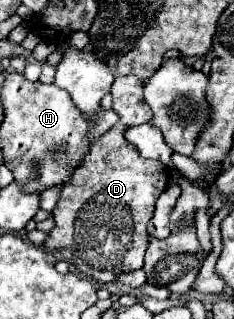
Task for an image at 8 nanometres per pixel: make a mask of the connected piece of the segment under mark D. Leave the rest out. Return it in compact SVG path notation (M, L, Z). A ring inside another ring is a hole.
M137 76L115 78L115 82L111 86L111 96L113 96L113 110L121 116L121 120L117 122L117 126L113 126L109 132L105 132L99 140L95 140L91 144L91 148L85 154L83 162L77 166L71 180L61 190L59 202L53 208L55 228L49 232L49 238L45 242L45 246L49 246L49 248L61 248L61 246L71 248L71 252L73 252L71 262L75 264L75 268L83 276L89 276L89 278L97 280L99 284L117 282L117 278L123 272L143 268L143 254L145 254L145 248L147 248L147 242L149 242L147 224L153 218L157 196L169 184L169 170L157 160L141 158L139 152L135 150L135 146L131 146L123 138L125 128L137 126L137 124L143 124L143 122L151 120L151 110L143 100L143 84L141 84L141 80Z

